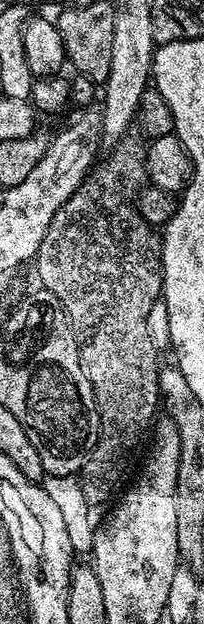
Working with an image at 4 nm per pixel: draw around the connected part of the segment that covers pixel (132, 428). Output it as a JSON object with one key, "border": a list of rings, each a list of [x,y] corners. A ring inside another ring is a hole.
{"border":[[[134,133],[127,134],[120,142],[113,144],[107,150],[110,152],[106,156],[103,154],[95,162],[94,166],[90,168],[90,172],[86,175],[84,182],[72,193],[72,197],[68,197],[68,201],[64,201],[64,205],[60,205],[56,217],[52,217],[52,225],[48,225],[48,233],[44,233],[44,241],[40,241],[40,249],[36,256],[38,279],[42,282],[39,284],[45,290],[51,291],[60,301],[63,309],[65,309],[66,320],[70,322],[70,332],[74,335],[74,340],[78,346],[78,360],[84,369],[84,377],[89,381],[94,390],[94,404],[98,410],[98,441],[90,451],[90,454],[80,464],[80,482],[84,489],[84,497],[92,505],[104,502],[113,493],[114,486],[117,485],[118,478],[122,475],[122,462],[125,461],[126,454],[137,445],[138,438],[142,435],[142,430],[146,426],[148,426],[147,428],[151,426],[152,420],[155,418],[154,410],[159,410],[160,407],[160,396],[158,394],[160,362],[158,363],[158,351],[154,348],[153,341],[150,340],[149,315],[153,313],[154,302],[156,304],[159,302],[162,293],[162,240],[159,232],[151,227],[148,221],[144,221],[144,217],[140,217],[140,213],[138,212],[138,192],[147,186],[148,183],[148,176],[146,174],[147,144],[137,134],[135,135]]]}

